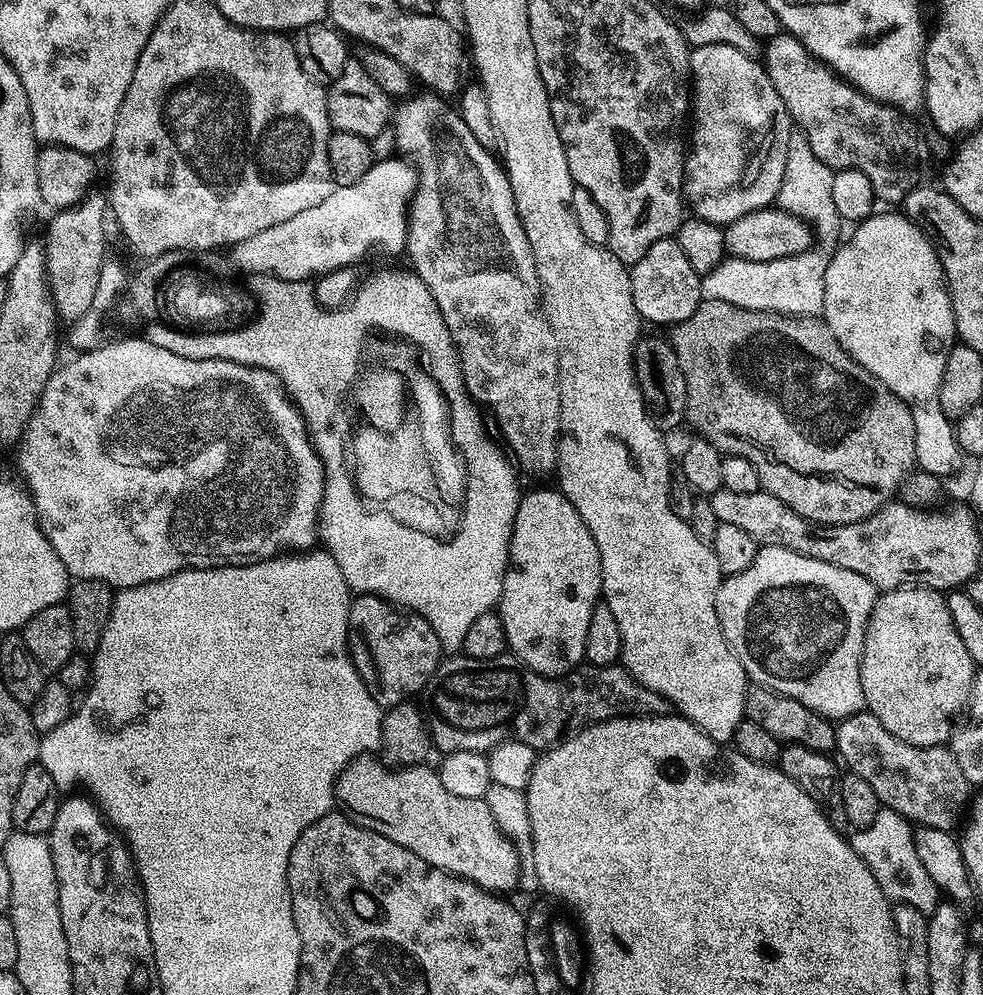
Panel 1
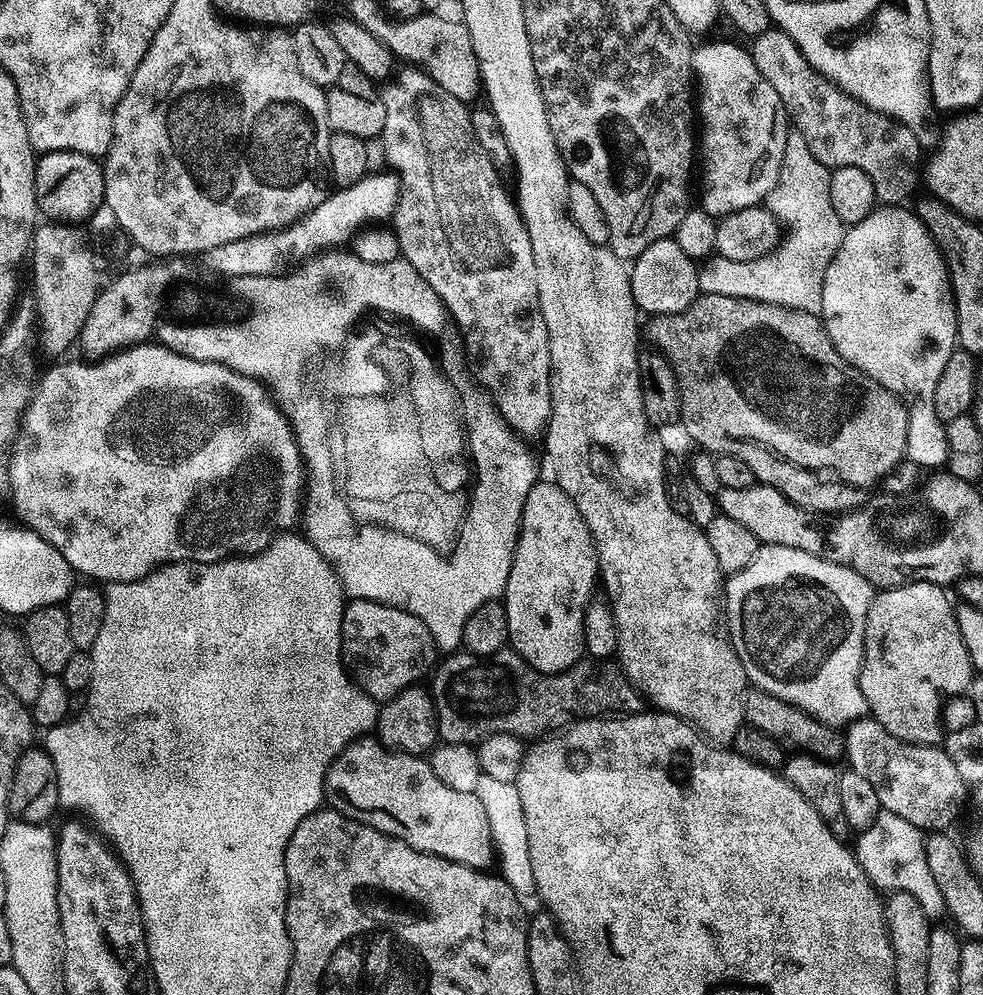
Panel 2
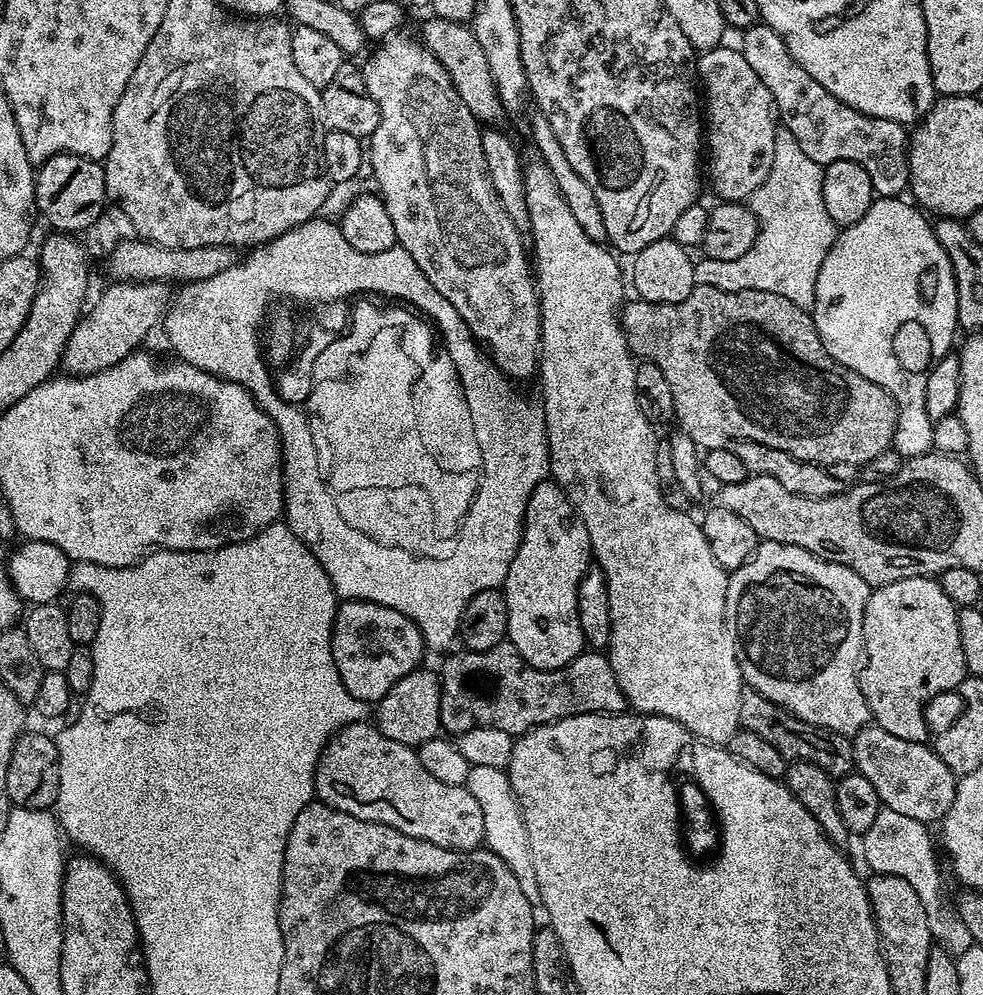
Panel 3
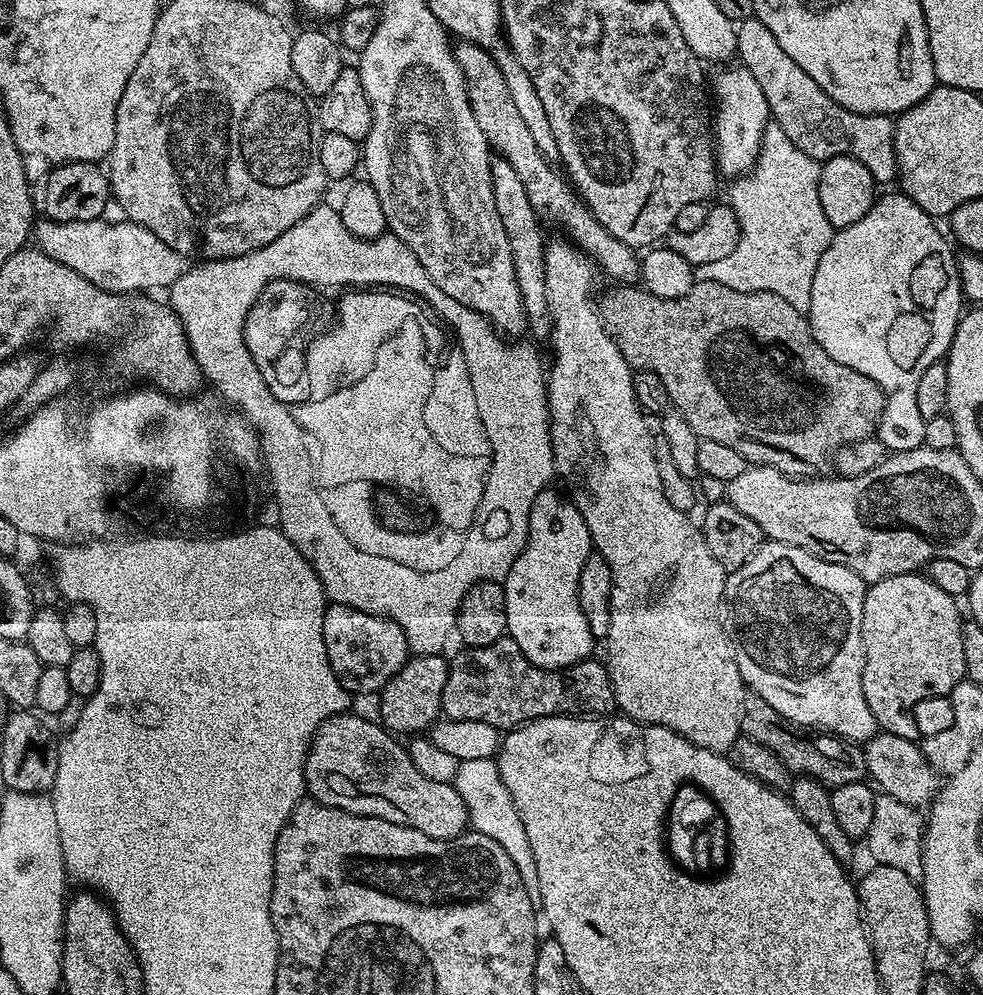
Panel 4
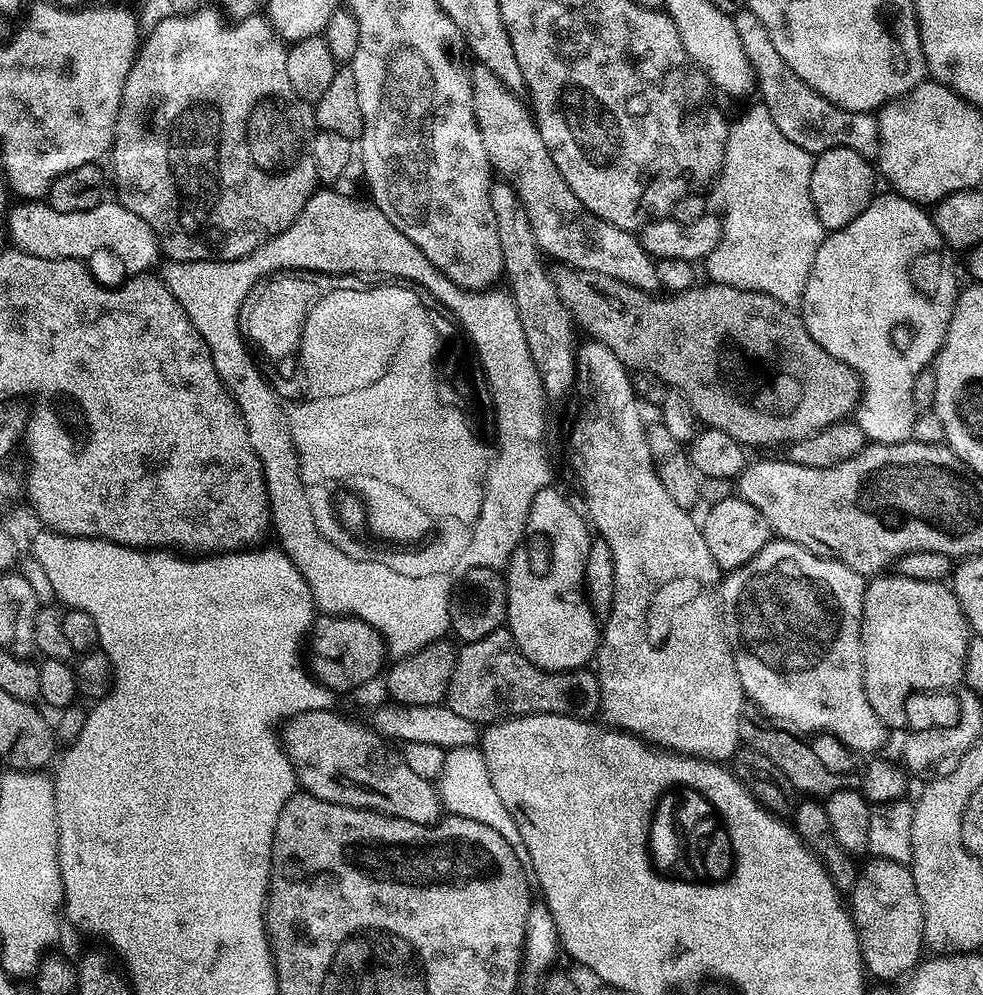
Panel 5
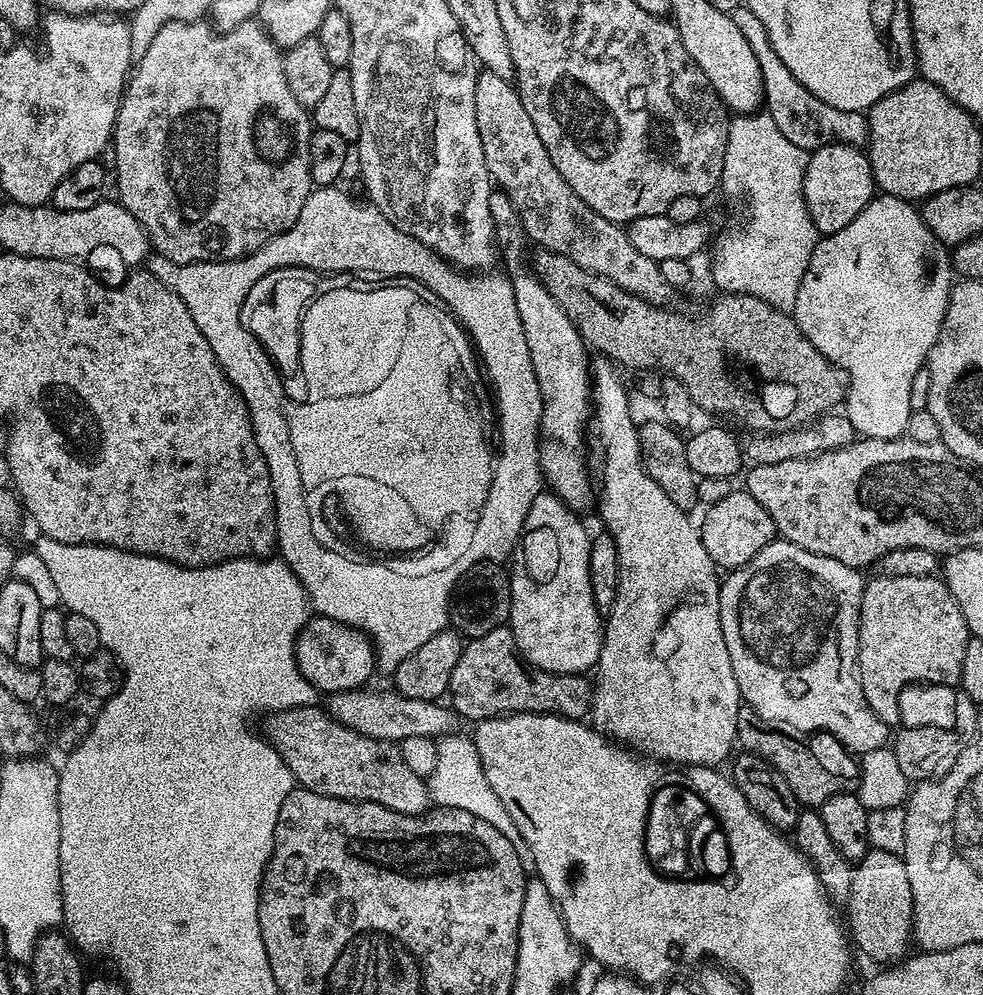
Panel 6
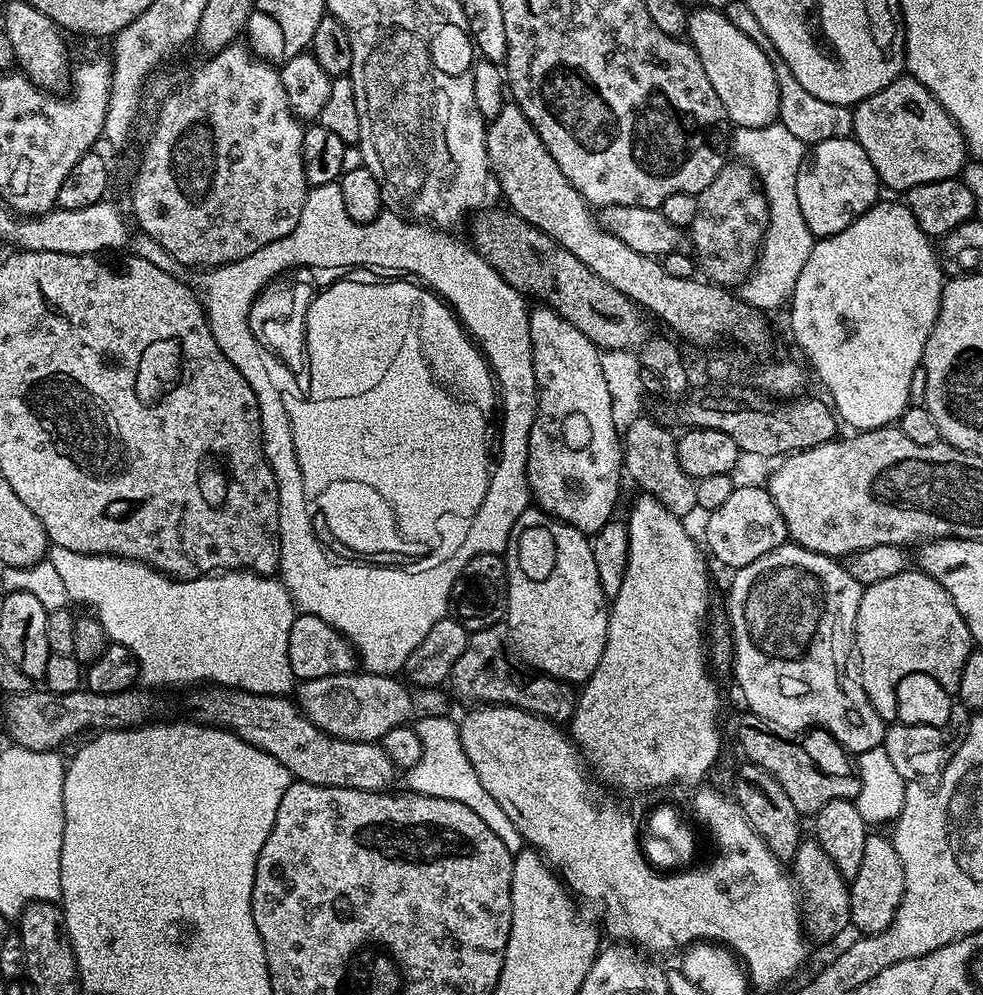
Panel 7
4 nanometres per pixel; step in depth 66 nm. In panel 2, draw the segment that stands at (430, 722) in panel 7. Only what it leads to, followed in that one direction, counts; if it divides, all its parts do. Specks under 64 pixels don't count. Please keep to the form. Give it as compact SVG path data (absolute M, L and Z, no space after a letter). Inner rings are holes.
M481 774L475 790L478 802L482 802L482 807L486 809L486 819L490 822L490 834L495 851L498 853L498 864L500 860L499 875L504 877L508 885L514 890L520 905L525 913L536 914L541 911L540 896L536 893L536 883L534 882L534 869L530 866L530 841L526 835L526 814L522 814L522 798L518 798L518 790L513 782L502 782L499 778L492 778Z

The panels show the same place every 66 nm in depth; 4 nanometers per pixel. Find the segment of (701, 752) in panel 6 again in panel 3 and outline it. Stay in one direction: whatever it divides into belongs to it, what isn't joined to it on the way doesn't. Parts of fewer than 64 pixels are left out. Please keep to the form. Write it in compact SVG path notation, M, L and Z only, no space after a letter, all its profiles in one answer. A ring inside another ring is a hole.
M550 174L543 175L525 175L524 189L526 190L526 206L528 207L526 224L527 227L532 227L532 240L536 243L534 283L540 293L540 334L542 337L542 347L538 352L538 381L540 380L540 392L544 395L542 415L544 430L548 433L550 476L568 493L572 507L576 509L580 515L580 521L586 526L588 537L592 543L595 563L604 572L604 577L608 583L612 629L610 630L610 642L606 649L606 655L618 678L618 686L622 690L622 694L637 713L670 718L681 724L686 730L690 730L699 740L704 740L707 744L724 746L727 745L728 739L741 729L738 718L738 702L742 690L746 687L744 678L740 674L740 660L736 657L736 637L730 627L730 617L726 606L729 573L715 560L701 525L696 520L692 521L687 516L689 514L687 511L668 505L665 489L660 489L662 481L656 467L658 451L656 432L652 429L654 427L653 421L649 419L642 407L642 397L636 391L638 360L628 346L628 340L624 337L624 325L618 315L626 297L624 297L624 284L620 281L620 264L615 260L617 257L603 243L592 240L584 233L582 226L578 226L578 221L574 219L574 214L570 214L570 206L565 202L564 195L561 194L560 188L556 184L556 179Z

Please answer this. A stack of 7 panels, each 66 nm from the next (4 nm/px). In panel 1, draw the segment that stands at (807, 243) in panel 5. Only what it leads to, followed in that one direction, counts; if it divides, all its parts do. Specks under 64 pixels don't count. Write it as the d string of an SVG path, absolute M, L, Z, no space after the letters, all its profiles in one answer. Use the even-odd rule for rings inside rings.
M799 130L790 134L786 170L782 174L782 186L775 203L810 226L815 243L793 256L770 262L725 258L718 266L701 275L703 299L730 302L759 312L783 312L785 316L820 316L824 310L826 270L841 239L842 221L834 207L834 169L826 166L826 162L822 162L822 158L810 150L810 142Z

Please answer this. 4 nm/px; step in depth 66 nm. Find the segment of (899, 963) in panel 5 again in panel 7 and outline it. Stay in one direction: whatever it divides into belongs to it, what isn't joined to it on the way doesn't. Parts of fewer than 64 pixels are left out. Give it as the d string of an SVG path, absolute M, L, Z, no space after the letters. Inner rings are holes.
M869 834L866 838L866 850L862 850L862 866L858 866L858 874L851 880L848 893L852 924L860 927L861 933L884 932L892 925L904 893L904 871L902 858L898 858L898 850L887 835Z

